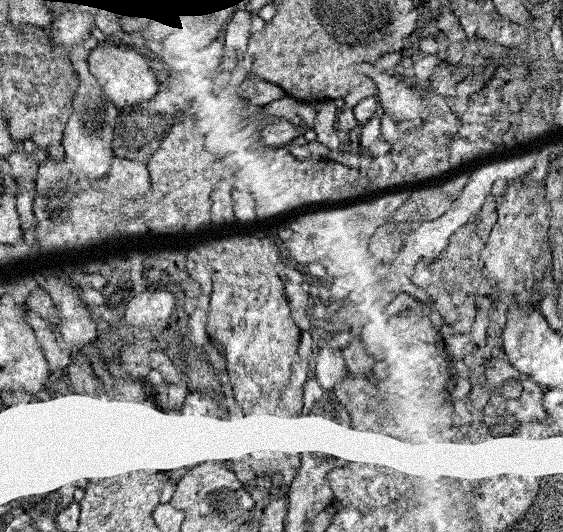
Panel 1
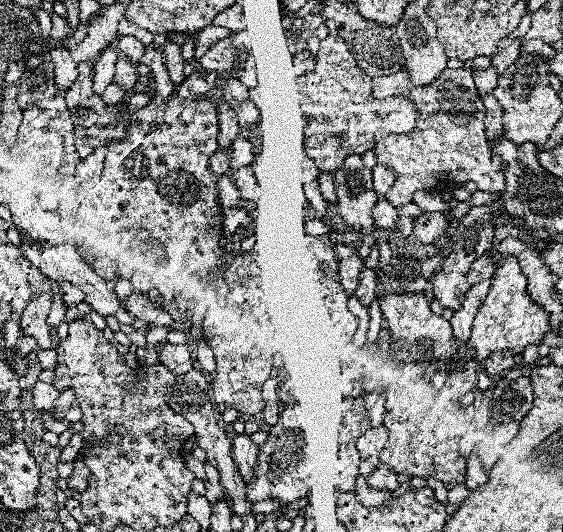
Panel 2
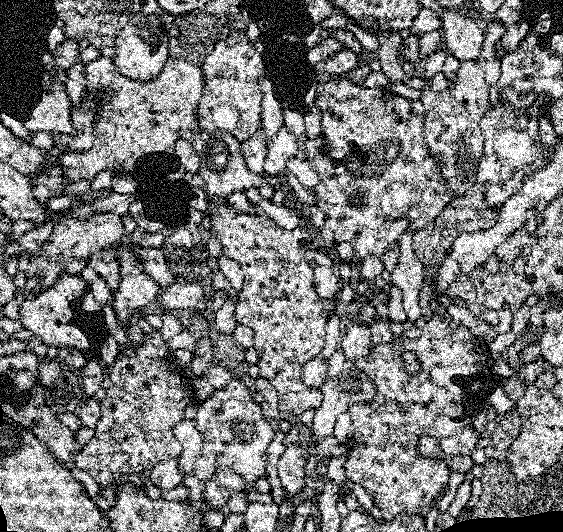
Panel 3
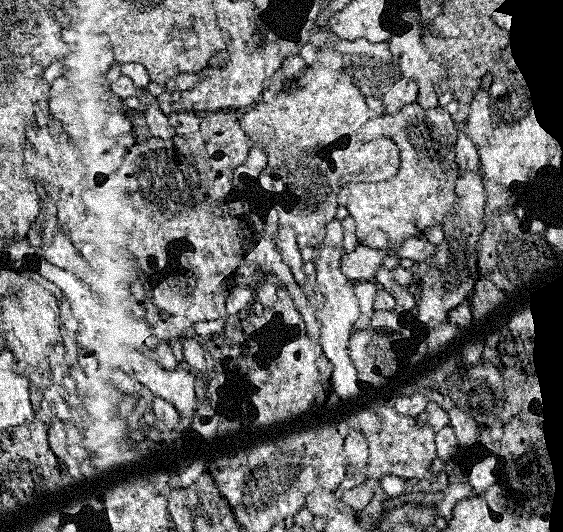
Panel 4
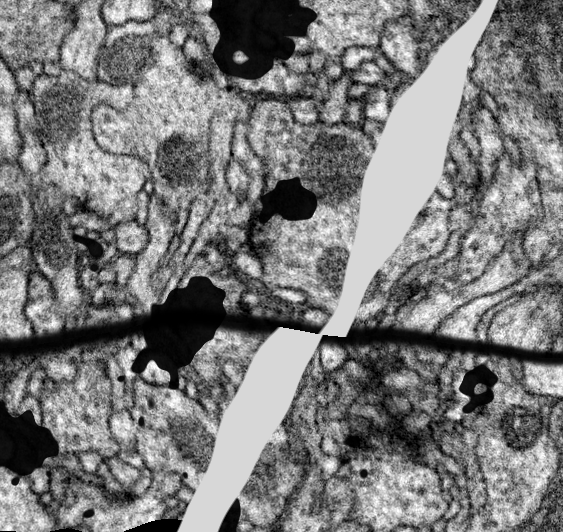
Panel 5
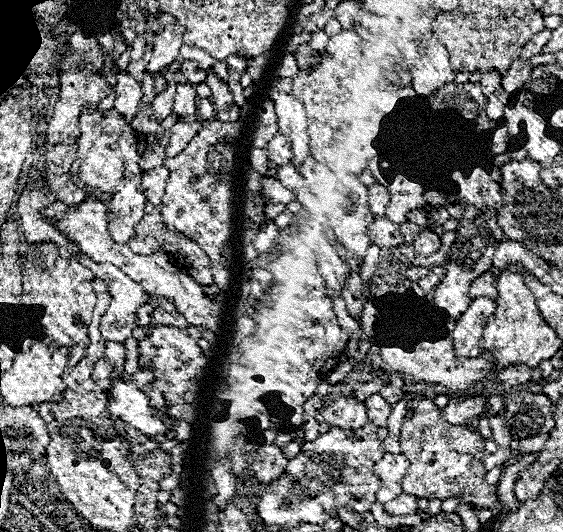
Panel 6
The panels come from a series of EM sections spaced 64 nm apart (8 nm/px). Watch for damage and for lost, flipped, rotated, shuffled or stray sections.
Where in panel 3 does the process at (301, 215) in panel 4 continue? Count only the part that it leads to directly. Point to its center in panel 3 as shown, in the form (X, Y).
(232, 103)

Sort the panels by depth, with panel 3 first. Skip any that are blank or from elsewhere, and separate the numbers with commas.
3, 1, 2, 6, 5, 4

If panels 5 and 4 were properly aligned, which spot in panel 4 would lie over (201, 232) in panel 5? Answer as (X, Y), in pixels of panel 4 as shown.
(282, 259)

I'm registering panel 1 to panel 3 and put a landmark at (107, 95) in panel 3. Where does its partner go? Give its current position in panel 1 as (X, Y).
(56, 207)

